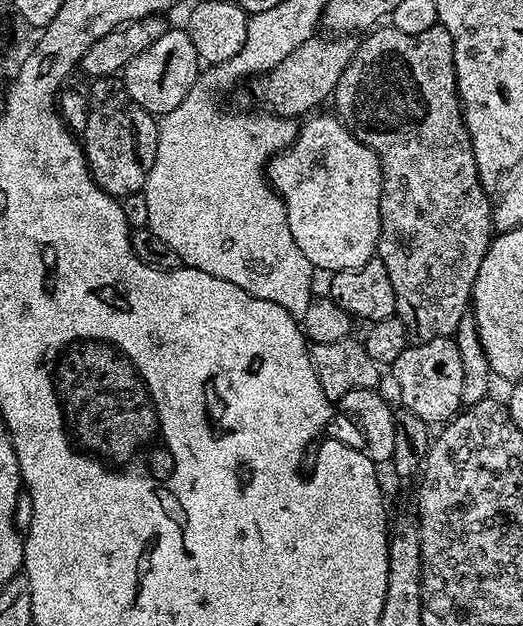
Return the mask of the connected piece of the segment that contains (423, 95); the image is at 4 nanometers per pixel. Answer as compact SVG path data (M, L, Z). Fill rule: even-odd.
M440 23L433 25L429 30L421 30L421 34L401 34L401 30L397 30L393 26L376 27L374 31L364 35L358 41L353 58L349 62L349 66L345 66L345 74L341 74L341 82L337 82L335 87L334 104L334 115L342 120L343 125L359 141L365 146L369 146L369 150L373 150L373 154L377 154L379 159L383 175L383 189L381 190L381 230L379 231L377 259L385 262L385 270L389 270L389 282L393 282L395 316L407 327L408 337L412 341L422 342L442 336L454 337L461 318L468 313L477 270L481 270L481 262L493 239L491 223L493 200L492 197L487 197L490 196L488 189L483 187L479 177L469 130L466 122L463 121L463 103L459 101L459 87L455 73L455 40L449 38L449 30L445 30L445 26Z

